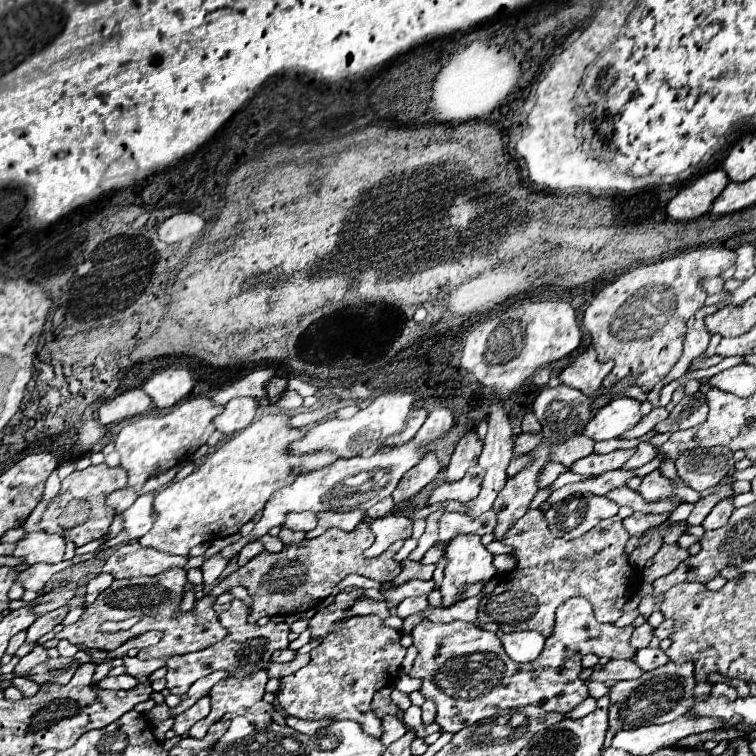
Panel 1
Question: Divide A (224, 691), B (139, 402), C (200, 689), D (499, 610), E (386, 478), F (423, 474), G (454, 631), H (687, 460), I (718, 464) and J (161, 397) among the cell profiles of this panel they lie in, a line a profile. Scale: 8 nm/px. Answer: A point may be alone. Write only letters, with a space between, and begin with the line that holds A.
A
B
C
D
E
F
G
H I
J

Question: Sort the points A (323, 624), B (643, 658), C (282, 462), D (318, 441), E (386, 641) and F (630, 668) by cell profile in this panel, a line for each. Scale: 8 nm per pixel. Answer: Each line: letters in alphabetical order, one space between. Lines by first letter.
A E
B
C
D
F

